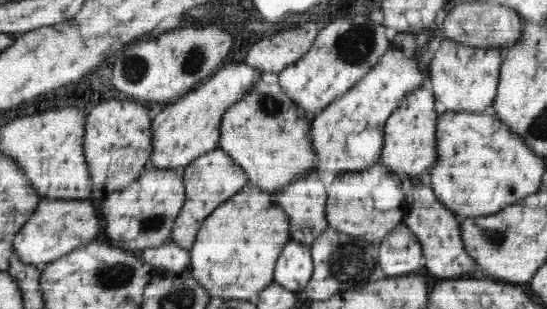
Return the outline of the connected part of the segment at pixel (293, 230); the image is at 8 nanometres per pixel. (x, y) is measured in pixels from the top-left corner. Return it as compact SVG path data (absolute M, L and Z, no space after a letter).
M316 171L314 173L315 175L312 175L312 173L300 175L298 181L290 183L290 185L286 185L274 193L276 202L278 202L288 214L288 220L290 220L288 234L290 234L290 239L307 246L310 246L329 226L325 212L327 189L324 187L324 183L322 183L322 179L318 177Z

